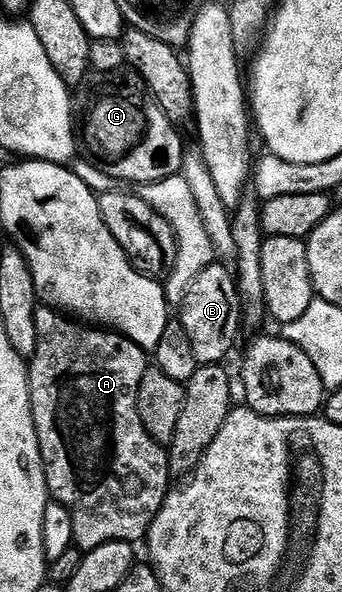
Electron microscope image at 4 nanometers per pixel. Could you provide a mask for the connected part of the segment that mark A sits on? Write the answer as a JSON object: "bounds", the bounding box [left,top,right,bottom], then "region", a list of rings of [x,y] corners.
{"bounds":[28,306,170,553],"region":[[[40,306],[36,309],[36,329],[39,332],[40,342],[37,345],[35,356],[31,359],[28,368],[28,388],[32,391],[34,398],[34,422],[38,430],[40,439],[40,453],[44,456],[46,471],[48,474],[48,491],[53,501],[66,505],[69,510],[76,509],[80,504],[94,504],[96,510],[89,524],[76,524],[75,547],[81,548],[81,553],[94,551],[96,547],[112,541],[143,541],[148,535],[150,526],[154,518],[164,509],[164,500],[170,495],[170,477],[168,475],[168,455],[165,445],[155,440],[147,432],[146,426],[139,414],[137,400],[139,398],[140,383],[143,382],[143,376],[150,367],[148,361],[149,353],[140,348],[130,338],[120,335],[119,332],[111,330],[101,330],[96,326],[85,326],[59,311],[53,310],[48,306]]]}

